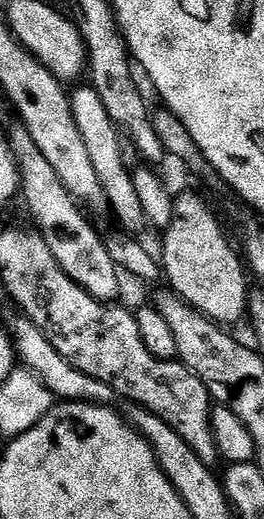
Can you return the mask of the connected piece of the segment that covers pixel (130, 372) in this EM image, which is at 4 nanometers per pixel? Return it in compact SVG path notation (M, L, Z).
M138 323L134 329L130 329L130 341L126 341L126 345L130 345L130 349L114 349L114 345L106 345L106 341L110 341L110 337L106 337L106 333L110 333L110 329L106 329L106 325L98 325L98 337L94 337L94 374L91 378L101 382L113 394L116 392L130 401L143 404L140 407L172 426L180 437L192 447L202 462L209 464L213 461L212 459L218 459L220 452L210 423L214 409L210 393L201 379L187 369L183 363L177 360L160 361L152 352L148 351L143 337L140 335Z

